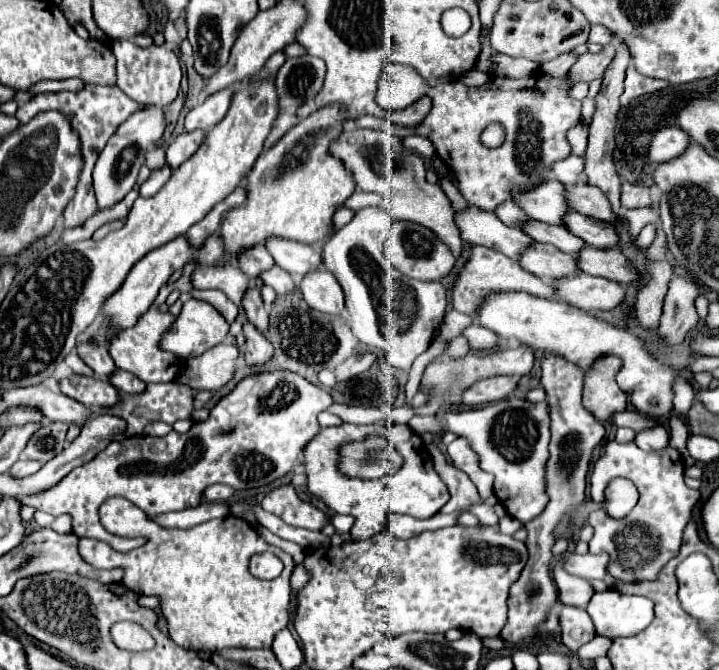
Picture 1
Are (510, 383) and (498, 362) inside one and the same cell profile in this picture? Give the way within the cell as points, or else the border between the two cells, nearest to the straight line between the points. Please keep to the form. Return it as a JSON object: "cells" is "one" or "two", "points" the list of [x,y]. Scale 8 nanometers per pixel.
{"cells":"two","points":[[461,406],[462,392],[471,383],[477,382],[479,379],[491,378],[495,375],[510,375],[511,377],[518,378]]}

